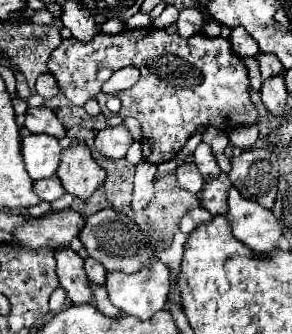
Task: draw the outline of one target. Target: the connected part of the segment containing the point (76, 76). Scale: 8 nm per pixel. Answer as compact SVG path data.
M175 24L169 28L125 28L113 36L97 34L93 42L77 42L75 38L69 38L53 50L47 66L73 106L83 106L93 98L99 102L103 114L107 114L105 94L101 90L103 82L125 66L139 68L141 76L137 84L115 96L123 104L119 116L133 116L141 122L143 158L151 164L173 160L189 136L201 126L231 130L235 126L251 126L257 122L257 110L249 98L247 68L241 64L241 58L233 54L229 40L209 38L205 34L181 38Z

